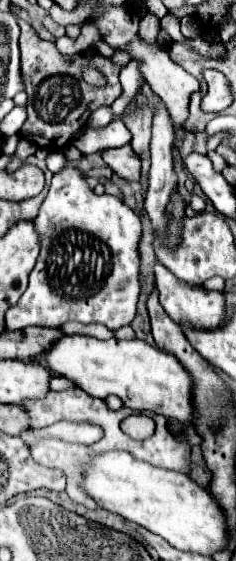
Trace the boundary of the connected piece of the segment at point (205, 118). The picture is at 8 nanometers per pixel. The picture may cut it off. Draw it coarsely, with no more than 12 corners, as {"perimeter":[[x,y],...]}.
{"perimeter":[[201,90],[191,96],[191,114],[185,128],[197,132],[207,128],[207,122],[217,114],[205,114],[199,108]]}

